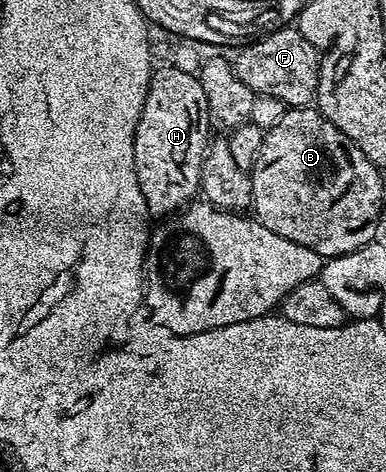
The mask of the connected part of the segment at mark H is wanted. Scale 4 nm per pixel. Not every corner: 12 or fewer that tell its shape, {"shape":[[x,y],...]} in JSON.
{"shape":[[187,70],[151,76],[135,129],[148,215],[200,193],[209,111]]}

